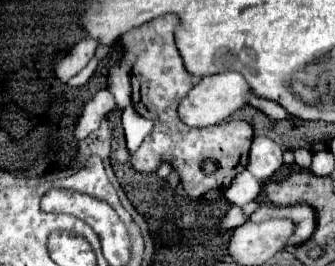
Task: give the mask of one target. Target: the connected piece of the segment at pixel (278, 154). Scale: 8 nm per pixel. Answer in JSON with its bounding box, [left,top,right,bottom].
[248,136,284,180]

